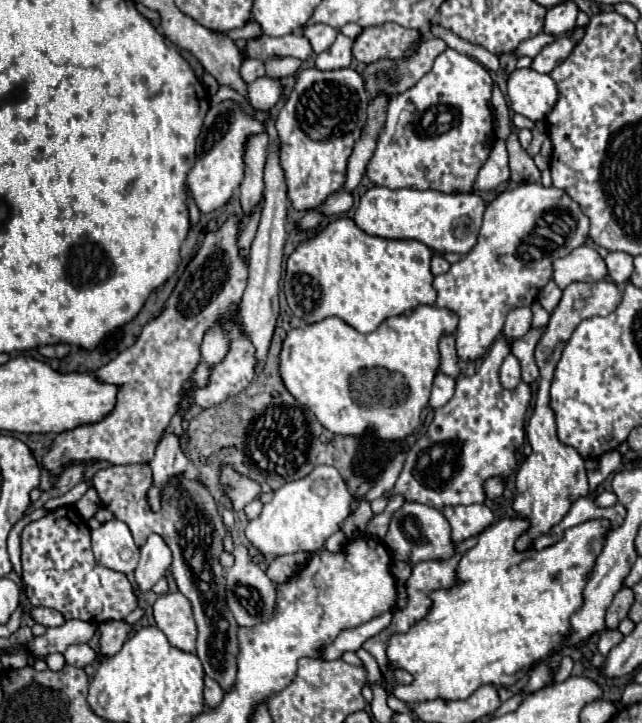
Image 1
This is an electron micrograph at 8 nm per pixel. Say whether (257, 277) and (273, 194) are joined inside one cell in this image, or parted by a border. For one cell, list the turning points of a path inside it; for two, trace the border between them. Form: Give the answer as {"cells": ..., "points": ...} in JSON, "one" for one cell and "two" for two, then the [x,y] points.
{"cells":"one","points":[[265,239]]}

